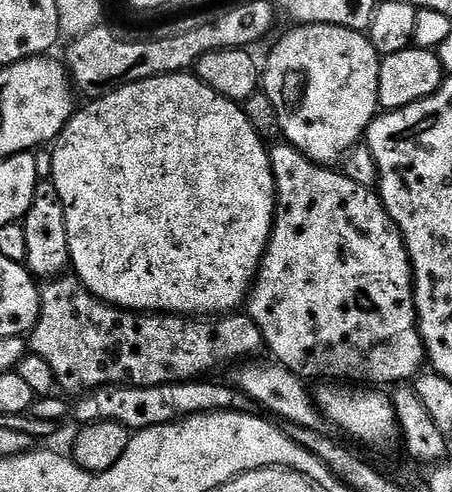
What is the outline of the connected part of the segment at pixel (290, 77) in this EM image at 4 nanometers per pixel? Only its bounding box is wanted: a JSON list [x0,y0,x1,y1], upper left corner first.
[261,26,381,164]

